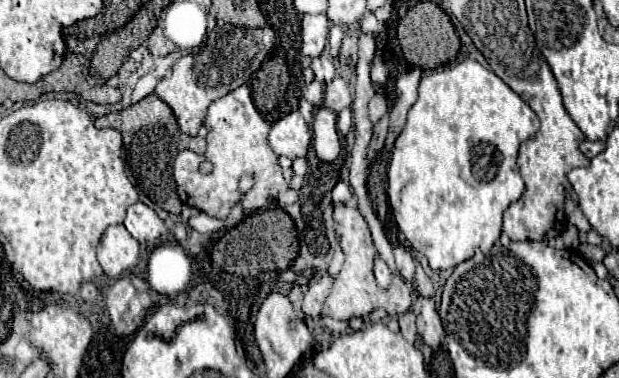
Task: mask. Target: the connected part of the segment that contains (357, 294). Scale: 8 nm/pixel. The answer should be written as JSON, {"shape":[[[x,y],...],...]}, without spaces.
{"shape":[[[335,204],[333,219],[335,232],[339,234],[341,250],[345,254],[345,262],[341,266],[339,276],[335,278],[335,284],[333,284],[333,290],[331,290],[329,298],[325,300],[323,314],[331,316],[335,320],[351,320],[351,318],[357,318],[357,316],[367,316],[369,312],[373,312],[377,308],[385,308],[387,310],[387,304],[391,304],[391,310],[387,310],[391,314],[407,312],[409,306],[411,306],[411,286],[407,282],[403,282],[397,276],[397,280],[393,280],[393,284],[387,290],[381,290],[377,286],[377,282],[375,282],[375,276],[373,276],[375,246],[373,246],[371,232],[369,232],[367,222],[361,216],[361,212],[355,206]]]}

